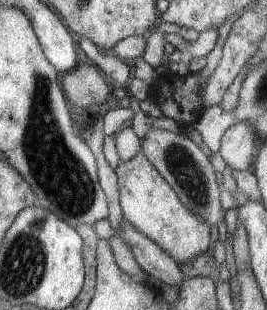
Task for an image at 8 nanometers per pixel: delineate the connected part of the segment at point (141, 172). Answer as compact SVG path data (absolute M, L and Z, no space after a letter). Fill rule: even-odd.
M139 152L128 162L120 163L115 169L118 176L119 200L123 218L137 230L151 238L177 264L187 264L189 260L201 256L211 244L211 230L205 220L189 212L187 205L177 196L156 165L145 154Z

